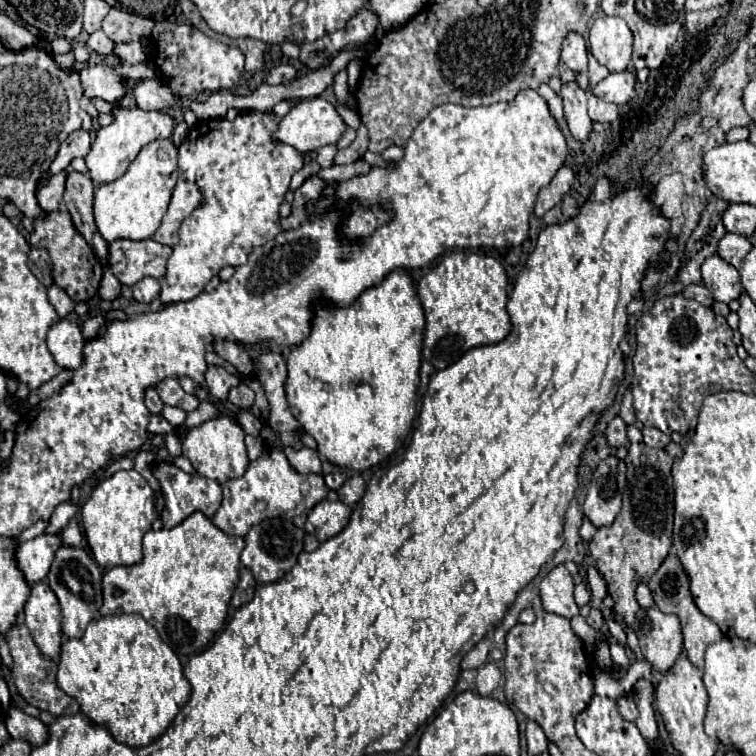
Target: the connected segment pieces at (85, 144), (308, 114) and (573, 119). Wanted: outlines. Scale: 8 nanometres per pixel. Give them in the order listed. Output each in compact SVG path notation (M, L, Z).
M80 129L80 131L74 131L72 135L68 135L68 139L64 139L64 143L60 143L56 159L52 161L52 165L48 169L48 175L64 171L70 165L70 161L76 157L86 157L86 153L90 151L90 145L92 145L92 139L90 139L88 131Z
M314 97L314 99L300 101L296 107L292 107L292 111L288 115L282 117L278 131L274 133L274 139L296 147L300 153L308 153L308 151L314 151L322 145L338 143L344 131L346 131L346 125L344 125L340 113L336 111L336 107L322 97Z
M562 83L560 97L564 101L564 117L568 121L570 133L578 141L586 141L590 131L592 131L592 121L586 113L586 103L588 95L584 89L580 89L578 83Z

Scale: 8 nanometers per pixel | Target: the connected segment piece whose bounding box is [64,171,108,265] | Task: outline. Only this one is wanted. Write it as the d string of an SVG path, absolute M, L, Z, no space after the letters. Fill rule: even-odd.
M70 171L68 181L66 181L64 203L72 215L76 229L84 235L88 245L94 249L96 257L106 265L108 243L102 239L102 235L96 229L94 215L92 215L92 199L94 199L92 179L88 175L78 173L78 171Z

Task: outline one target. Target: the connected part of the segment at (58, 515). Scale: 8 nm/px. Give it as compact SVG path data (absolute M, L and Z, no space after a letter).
M72 501L60 503L60 505L54 509L52 517L50 517L50 525L48 525L46 533L60 533L60 531L68 525L68 521L74 519L76 511L78 511L78 507L76 507Z

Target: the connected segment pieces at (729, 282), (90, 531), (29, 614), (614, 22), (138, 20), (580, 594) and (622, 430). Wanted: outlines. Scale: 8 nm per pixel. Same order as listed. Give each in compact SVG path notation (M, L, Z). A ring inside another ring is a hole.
M712 255L702 263L702 279L716 301L730 303L742 295L738 271L718 255Z
M118 471L104 479L82 507L82 527L96 563L104 569L118 565L136 565L142 561L142 537L156 517L154 491L136 471Z
M46 581L34 583L30 591L30 599L24 607L26 627L30 629L34 643L48 659L58 659L60 645L62 645L62 613L60 603L54 591L48 587Z
M598 17L590 27L590 51L610 73L626 71L632 65L634 53L634 33L620 17Z
M112 7L110 13L104 17L102 31L108 35L112 41L128 43L128 41L146 41L150 39L150 31L154 27L152 19L122 11Z
M579 583L574 588L574 598L576 604L581 607L590 601L590 592L585 583Z
M614 417L606 429L606 437L608 437L608 445L612 449L616 447L628 447L628 437L626 437L626 423L622 421L622 417Z

